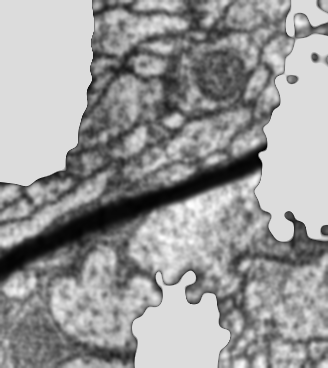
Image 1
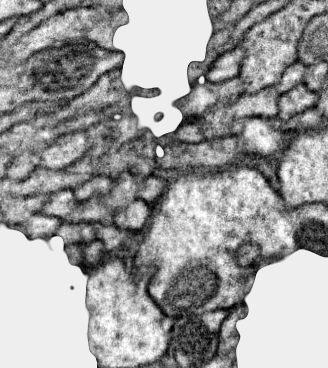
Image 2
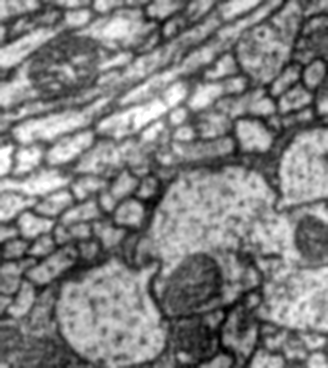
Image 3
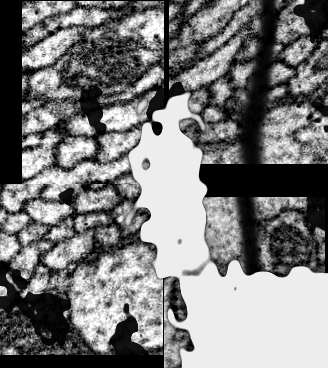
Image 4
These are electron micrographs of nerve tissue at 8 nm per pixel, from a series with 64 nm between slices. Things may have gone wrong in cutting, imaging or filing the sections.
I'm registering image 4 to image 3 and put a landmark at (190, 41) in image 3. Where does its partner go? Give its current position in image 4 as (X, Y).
(224, 21)

